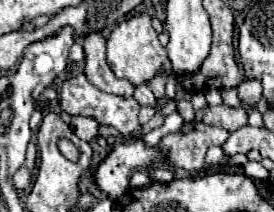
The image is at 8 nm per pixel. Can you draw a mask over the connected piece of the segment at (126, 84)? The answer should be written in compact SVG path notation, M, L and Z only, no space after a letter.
M91 32L91 36L85 36L83 48L85 48L85 76L91 84L101 88L103 92L133 96L135 86L129 80L119 80L111 72L105 60L105 38L101 32Z

